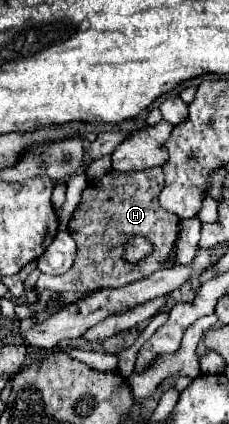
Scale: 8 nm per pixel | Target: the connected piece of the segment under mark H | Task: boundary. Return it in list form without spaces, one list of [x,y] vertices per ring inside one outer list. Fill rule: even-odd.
[[[162,168],[140,172],[106,174],[102,180],[90,180],[82,192],[82,200],[72,214],[68,232],[76,242],[76,260],[64,276],[54,280],[38,280],[40,288],[52,288],[56,294],[86,294],[100,288],[118,288],[136,280],[148,278],[170,258],[178,238],[180,218],[158,204],[158,194],[164,186]],[[130,236],[144,236],[154,244],[154,254],[132,266],[122,258],[122,246]]]

